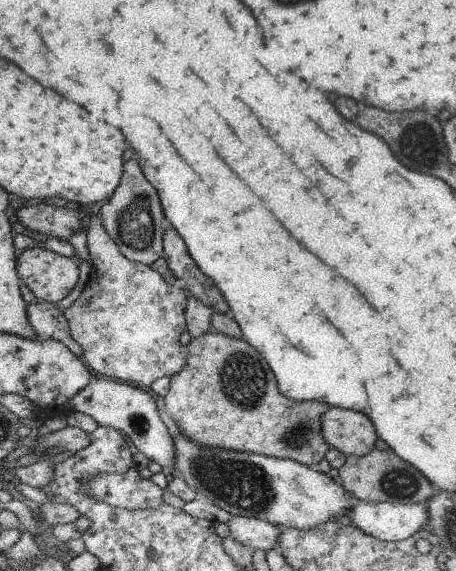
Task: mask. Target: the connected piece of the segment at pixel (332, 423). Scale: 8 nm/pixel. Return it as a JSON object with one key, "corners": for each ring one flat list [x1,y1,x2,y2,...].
{"corners":[[330,408,322,414,322,438,330,448,348,456,366,456,374,446,374,428,366,416,352,410]]}

